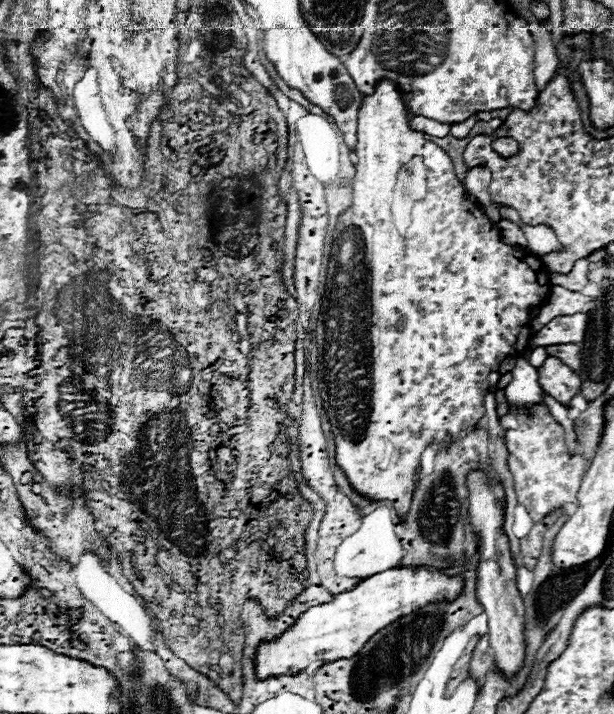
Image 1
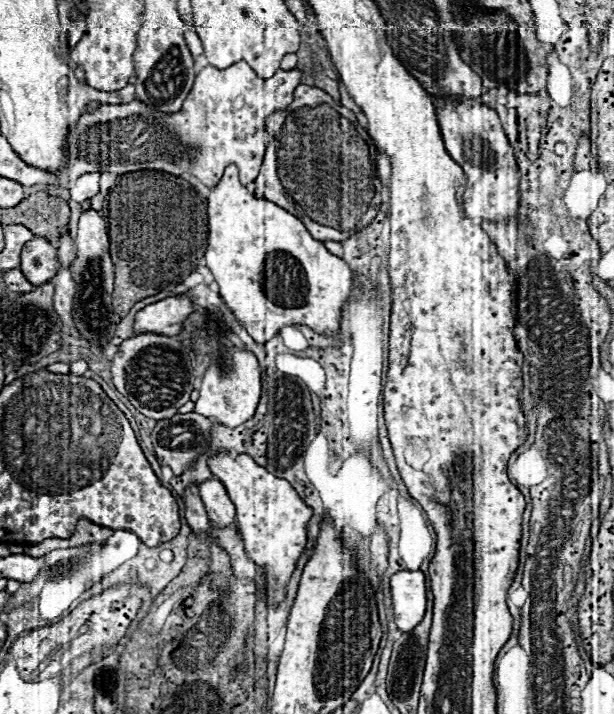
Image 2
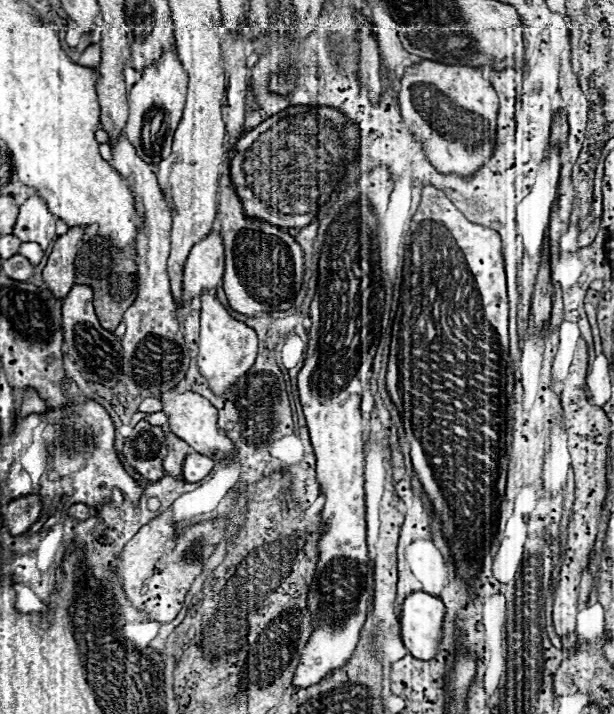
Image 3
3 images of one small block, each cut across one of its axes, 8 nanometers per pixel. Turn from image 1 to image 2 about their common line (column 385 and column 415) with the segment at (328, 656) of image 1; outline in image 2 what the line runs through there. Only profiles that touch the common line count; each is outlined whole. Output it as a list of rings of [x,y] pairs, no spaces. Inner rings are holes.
[[[420,570],[396,572],[390,578],[394,600],[394,622],[402,632],[412,632],[426,612],[426,584]]]

